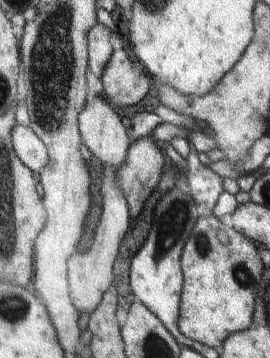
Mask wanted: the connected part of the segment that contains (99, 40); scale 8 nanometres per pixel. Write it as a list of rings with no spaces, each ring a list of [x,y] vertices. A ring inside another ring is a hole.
[[[96,22],[96,26],[92,26],[86,32],[86,48],[88,48],[88,70],[100,78],[102,70],[106,68],[110,56],[112,56],[112,48],[110,48],[110,30],[102,24]]]

